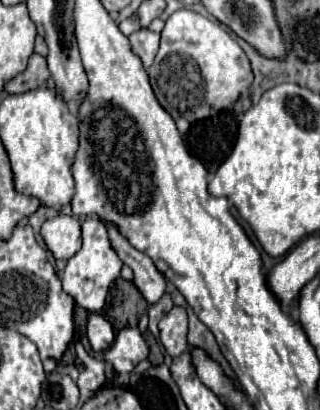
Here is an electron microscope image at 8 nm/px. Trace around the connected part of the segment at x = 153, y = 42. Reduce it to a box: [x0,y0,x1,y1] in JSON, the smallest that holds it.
[129,30,159,68]

